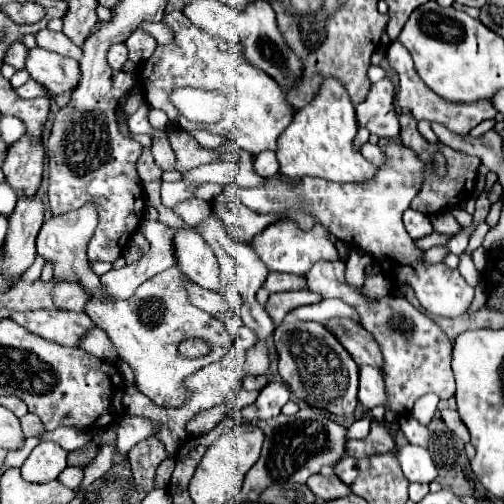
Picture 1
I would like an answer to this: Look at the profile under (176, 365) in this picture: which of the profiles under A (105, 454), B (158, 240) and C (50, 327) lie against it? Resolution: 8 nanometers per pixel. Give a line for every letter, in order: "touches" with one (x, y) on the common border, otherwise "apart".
A: apart
B: touches (137, 288)
C: touches (89, 317)

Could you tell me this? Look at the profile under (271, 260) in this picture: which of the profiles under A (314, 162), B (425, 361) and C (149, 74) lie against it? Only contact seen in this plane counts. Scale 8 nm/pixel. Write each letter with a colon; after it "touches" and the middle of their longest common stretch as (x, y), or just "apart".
A: apart
B: touches (322, 260)
C: apart

